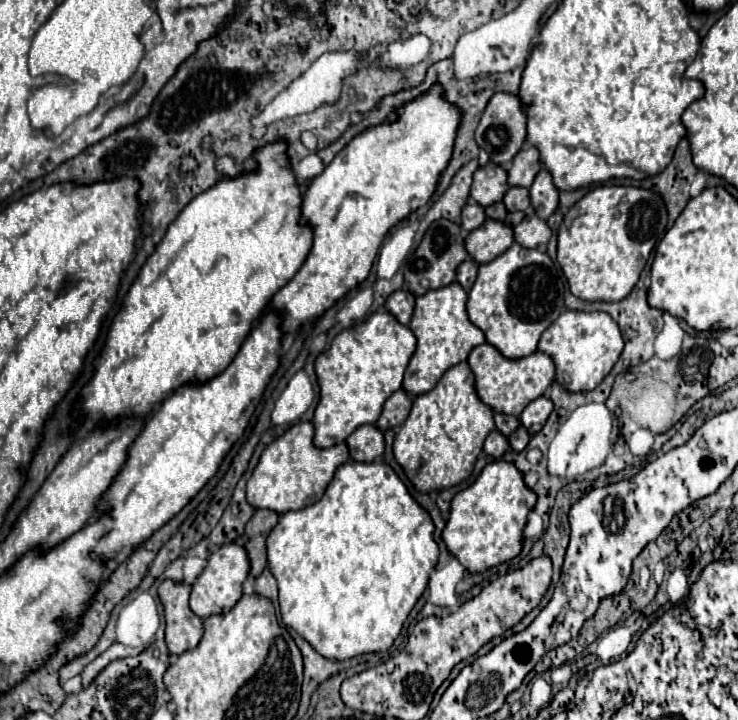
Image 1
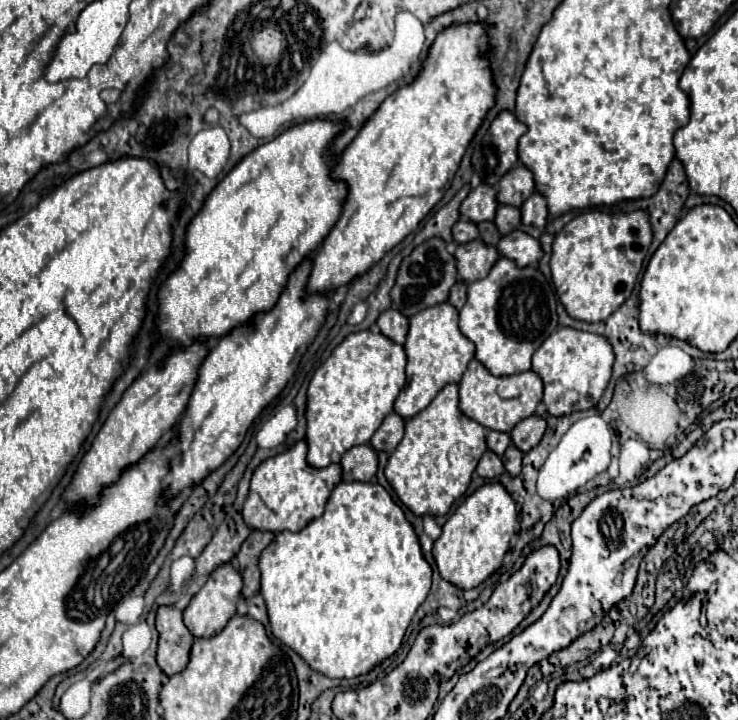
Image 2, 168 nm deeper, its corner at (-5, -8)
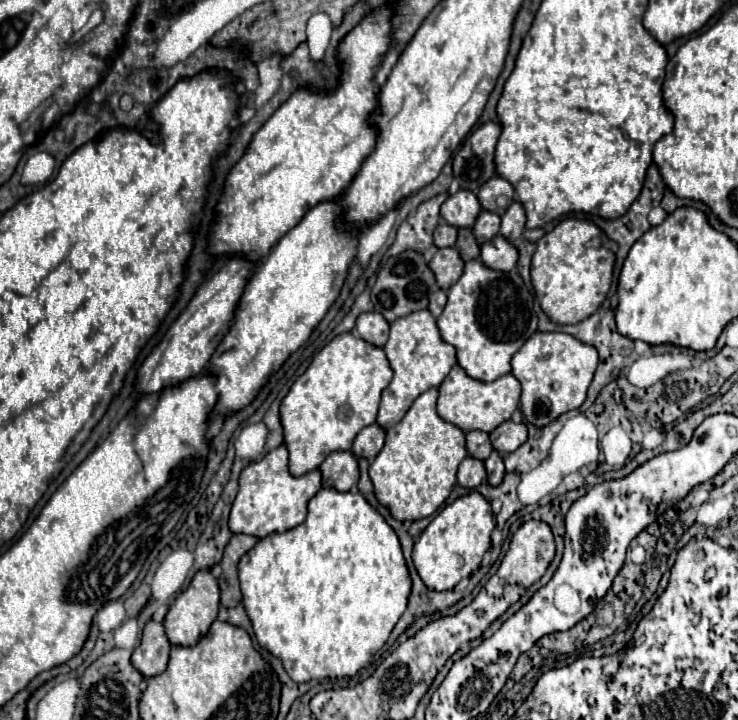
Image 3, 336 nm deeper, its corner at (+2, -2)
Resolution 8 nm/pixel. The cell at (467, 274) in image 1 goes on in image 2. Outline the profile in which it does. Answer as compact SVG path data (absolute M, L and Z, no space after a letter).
M457 282L457 284L451 288L449 302L451 302L457 310L463 308L463 304L467 302L467 284L465 284L465 282Z

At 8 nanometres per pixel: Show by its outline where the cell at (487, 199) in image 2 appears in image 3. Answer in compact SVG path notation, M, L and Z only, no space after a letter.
M458 190L442 204L440 216L454 228L470 228L476 222L476 216L480 214L480 210L482 206L474 192Z

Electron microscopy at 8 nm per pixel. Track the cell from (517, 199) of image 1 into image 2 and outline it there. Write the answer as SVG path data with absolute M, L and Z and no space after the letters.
M501 204L497 208L497 216L495 216L495 224L499 228L499 232L505 236L509 232L513 232L517 228L517 224L521 224L521 210L515 206L507 206Z

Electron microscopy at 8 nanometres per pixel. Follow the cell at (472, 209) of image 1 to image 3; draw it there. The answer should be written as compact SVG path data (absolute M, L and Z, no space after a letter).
M440 222L436 232L434 232L434 246L436 248L448 248L456 242L456 228L446 224L446 222Z

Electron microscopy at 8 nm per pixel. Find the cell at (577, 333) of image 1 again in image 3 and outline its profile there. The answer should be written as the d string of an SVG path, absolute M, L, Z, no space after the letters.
M536 332L536 334L532 334L524 342L520 352L516 352L516 356L512 358L512 370L510 370L510 374L516 376L520 380L520 386L522 386L520 412L524 414L524 422L532 424L536 428L544 428L552 420L556 420L560 414L580 408L582 402L586 400L586 390L588 390L588 386L592 382L596 366L598 366L596 348L576 340L574 336L562 334L562 332Z

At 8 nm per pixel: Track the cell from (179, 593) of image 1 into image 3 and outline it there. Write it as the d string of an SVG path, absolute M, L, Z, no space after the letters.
M150 620L144 626L140 646L132 652L132 666L144 676L152 678L160 672L164 672L170 656L170 642L166 638L164 626L160 622Z

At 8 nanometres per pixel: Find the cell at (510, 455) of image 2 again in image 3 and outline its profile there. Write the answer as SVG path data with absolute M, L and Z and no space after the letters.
M492 452L488 460L484 460L484 466L486 466L486 482L490 486L498 486L504 478L504 462L502 462L502 456L498 452Z

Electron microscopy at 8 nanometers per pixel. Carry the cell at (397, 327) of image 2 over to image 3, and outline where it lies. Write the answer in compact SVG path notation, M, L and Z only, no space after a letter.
M364 312L356 320L356 332L362 340L366 340L372 346L382 348L388 340L388 328L390 324L380 316L378 312Z

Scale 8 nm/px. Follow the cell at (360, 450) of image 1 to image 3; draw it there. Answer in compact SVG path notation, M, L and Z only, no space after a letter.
M352 452L330 454L318 470L322 474L322 486L332 486L338 492L348 492L358 482L358 462Z

